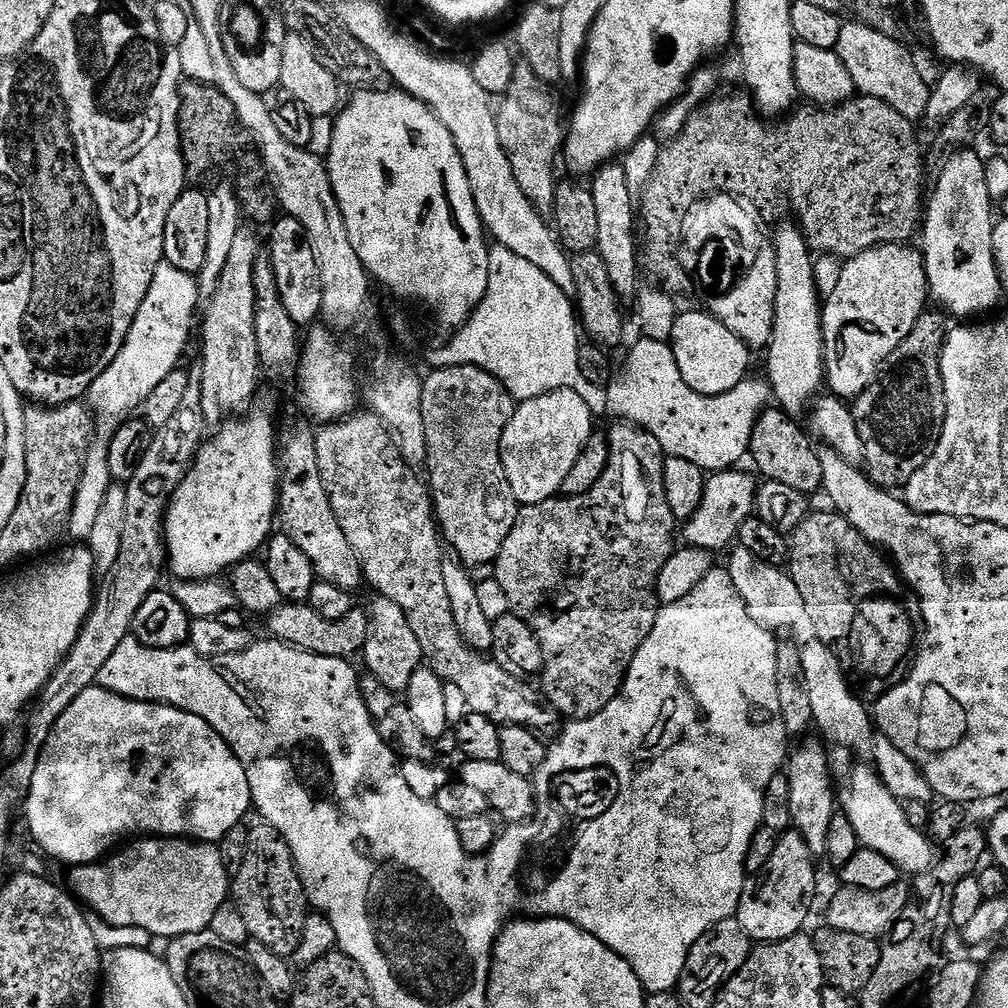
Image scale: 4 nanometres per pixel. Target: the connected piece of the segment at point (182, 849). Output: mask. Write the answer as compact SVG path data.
M153 835L129 844L129 848L121 847L97 863L71 869L75 899L114 927L141 927L152 937L211 929L214 914L230 896L230 874L222 866L219 847L191 838Z

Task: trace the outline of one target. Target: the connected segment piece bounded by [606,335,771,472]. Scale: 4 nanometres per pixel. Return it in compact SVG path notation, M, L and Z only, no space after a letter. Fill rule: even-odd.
M643 335L631 348L624 369L613 377L606 389L607 413L614 418L635 424L644 428L648 433L654 434L659 440L665 455L684 458L688 462L694 462L696 466L705 472L727 471L735 467L736 462L749 453L749 442L753 434L753 424L756 417L769 403L771 389L765 379L752 380L745 378L742 383L732 390L720 395L702 395L698 391L690 389L681 370L678 369L677 359L674 358L671 345L667 341L651 339Z

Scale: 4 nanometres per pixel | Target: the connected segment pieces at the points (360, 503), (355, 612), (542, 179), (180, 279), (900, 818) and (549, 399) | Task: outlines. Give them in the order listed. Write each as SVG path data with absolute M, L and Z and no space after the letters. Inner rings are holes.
M353 414L342 420L325 423L321 427L324 429L316 432L316 449L322 486L326 486L326 494L330 498L330 506L334 506L342 534L350 538L350 546L354 546L354 554L358 554L360 565L364 568L365 581L369 585L372 583L379 595L390 598L390 602L404 611L406 622L410 622L410 630L414 630L414 638L418 638L418 646L422 646L427 667L438 674L445 684L453 684L462 690L469 712L486 714L486 718L501 726L517 724L537 730L554 727L558 721L555 706L549 704L533 685L532 689L527 679L506 674L506 670L502 670L495 660L475 652L454 626L450 597L446 595L446 585L442 579L446 553L440 549L442 532L434 513L429 485L422 479L421 473L419 476L416 473L419 471L400 455L395 436L388 431L380 417L375 414L360 415Z
M286 602L269 613L266 623L271 630L269 633L285 644L319 656L347 659L352 657L354 652L358 654L363 651L369 634L371 615L367 609L362 610L360 606L354 606L349 614L340 619L326 619L307 602Z
M527 70L517 71L503 97L504 105L499 105L496 125L502 150L510 158L510 170L514 170L514 179L522 186L522 194L542 214L551 213L556 197L556 156L561 155L566 140L566 128L560 125L560 108L550 93L544 92L544 81L537 80Z
M167 262L160 264L158 270L154 270L154 280L150 282L150 290L134 318L134 326L130 326L130 334L122 346L122 350L118 350L118 358L114 358L114 362L110 362L110 366L106 366L106 370L102 370L102 374L98 374L98 378L94 378L94 382L89 386L86 393L86 403L89 409L99 419L101 416L102 419L109 420L112 424L97 423L95 425L94 432L99 438L93 439L84 459L84 473L78 482L72 512L68 515L66 525L66 532L69 537L72 535L86 538L90 534L90 530L94 530L94 522L98 519L102 502L106 498L106 490L110 490L114 483L110 474L110 462L108 461L108 441L116 432L117 425L125 418L131 417L135 413L132 411L135 408L137 411L144 405L146 398L150 398L154 386L160 385L162 378L166 378L166 374L177 371L179 364L176 363L183 358L184 351L188 348L188 338L192 334L192 319L195 316L197 319L201 304L200 287L197 286L196 277L193 273L178 270L173 264Z
M866 766L854 767L840 785L838 800L843 815L850 818L861 845L890 859L900 868L901 873L917 876L928 871L936 860L931 839L921 829L910 825L906 820L903 803L890 794L875 769Z
M559 388L538 398L517 403L516 412L508 419L508 425L500 439L502 466L506 470L506 478L510 482L512 497L517 505L546 502L559 493L566 474L570 474L578 454L582 454L586 442L594 434L592 420L594 420L594 413L590 410L590 406L586 406L581 396L569 388Z

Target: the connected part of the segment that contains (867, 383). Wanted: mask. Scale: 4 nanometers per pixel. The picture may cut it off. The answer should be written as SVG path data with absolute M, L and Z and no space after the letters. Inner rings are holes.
M897 242L894 244L880 244L877 248L871 248L866 250L862 254L851 257L843 265L841 270L841 277L838 281L838 286L827 293L826 299L822 304L822 315L824 318L824 378L826 381L826 388L833 396L839 396L841 398L849 398L848 396L860 396L871 389L879 371L883 368L884 363L890 358L890 354L894 354L898 351L900 343L907 338L910 334L910 330L914 330L916 325L916 319L923 316L926 311L926 305L929 303L930 293L928 290L928 279L926 278L926 266L924 265L924 254L919 247L908 248L907 243Z

